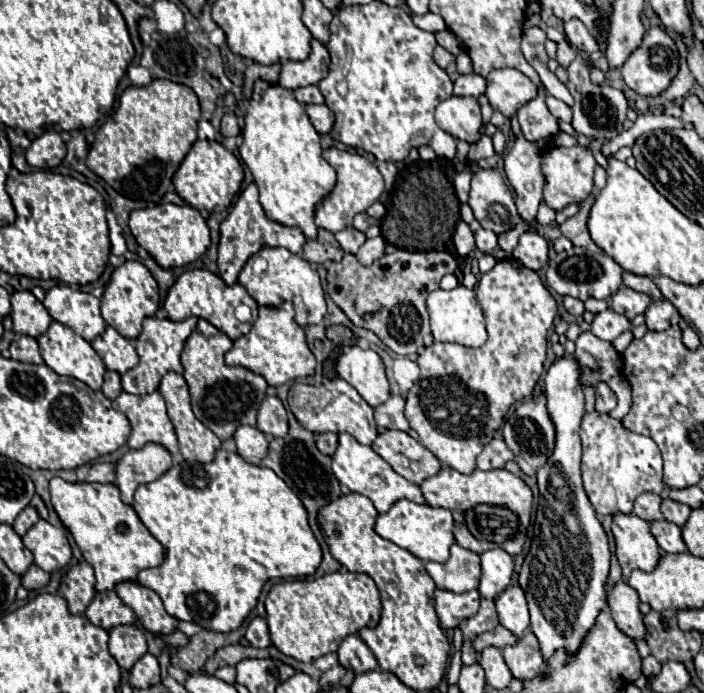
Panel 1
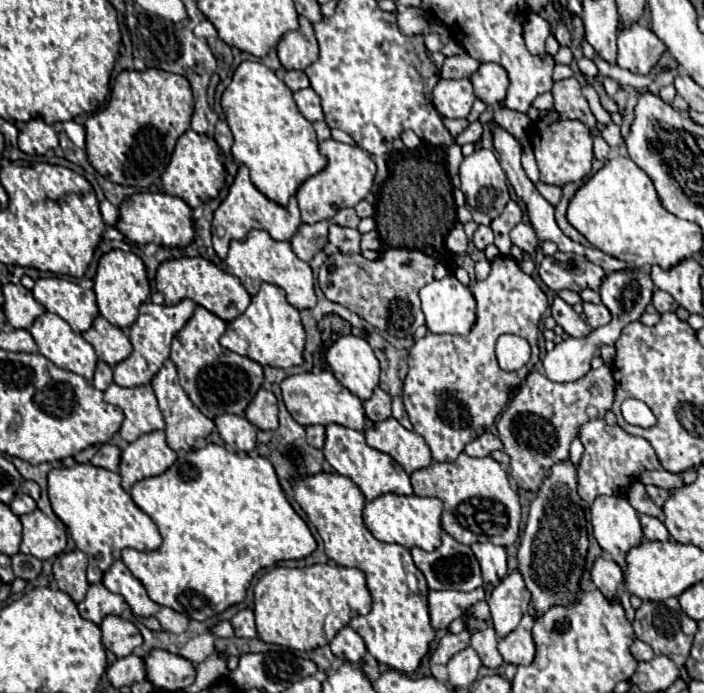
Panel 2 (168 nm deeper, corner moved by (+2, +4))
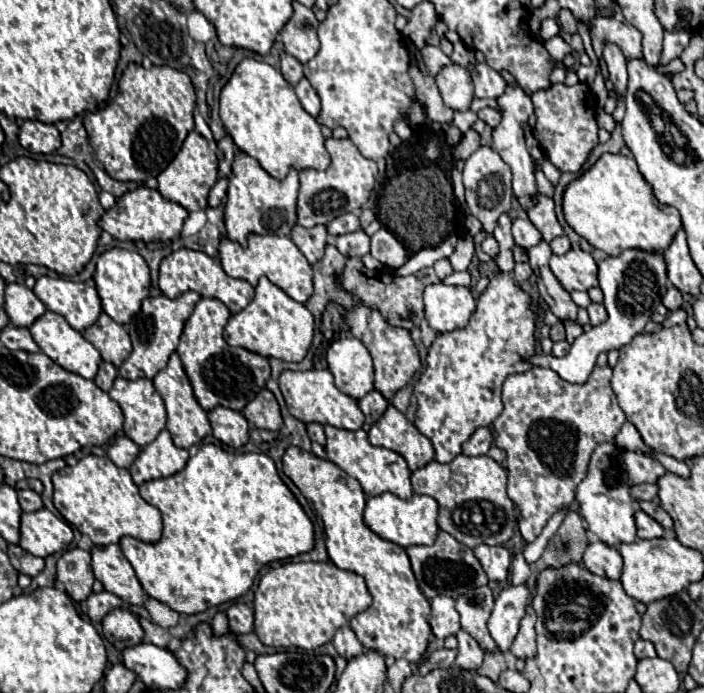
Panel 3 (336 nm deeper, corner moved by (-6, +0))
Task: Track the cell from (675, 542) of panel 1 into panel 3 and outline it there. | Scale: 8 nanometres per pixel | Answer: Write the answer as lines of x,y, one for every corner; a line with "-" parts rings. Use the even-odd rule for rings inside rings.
643,510
635,512
635,524
637,524
637,538
661,538
665,536
665,530

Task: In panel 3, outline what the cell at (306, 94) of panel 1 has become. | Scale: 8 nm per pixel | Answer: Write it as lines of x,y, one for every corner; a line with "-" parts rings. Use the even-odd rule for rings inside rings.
281,52
279,58
281,58
281,74
283,74
283,78
291,86
297,86
297,82
303,78
303,64
297,58
289,56
287,52

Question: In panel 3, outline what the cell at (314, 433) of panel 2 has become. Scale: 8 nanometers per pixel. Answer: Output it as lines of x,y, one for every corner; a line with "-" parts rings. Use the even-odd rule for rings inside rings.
311,422
307,424
307,432
309,432
309,438
321,446
325,446
325,432
323,432
323,426
317,424
317,422

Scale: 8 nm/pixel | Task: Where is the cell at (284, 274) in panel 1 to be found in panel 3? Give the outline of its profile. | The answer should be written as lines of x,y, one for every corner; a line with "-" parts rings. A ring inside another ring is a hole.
249,234
247,236
247,248
241,244
223,238
219,242
219,260
223,270
233,276
233,278
243,278
251,286
257,286
257,280
261,276
267,276
275,286
279,286
287,296
291,296
297,302
305,302
313,294
313,270
311,264
305,260
303,252
293,244
289,236
257,236

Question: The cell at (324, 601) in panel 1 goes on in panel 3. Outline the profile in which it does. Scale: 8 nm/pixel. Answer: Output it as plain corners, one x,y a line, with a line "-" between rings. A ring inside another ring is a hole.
285,562
275,568
269,568
255,590
255,600
253,600
255,634
263,644
275,648
291,648
291,646
303,650
319,648
333,638
337,628
347,626
355,614
367,610
369,604
371,604
371,596
367,592
363,576
349,570
341,570
333,562

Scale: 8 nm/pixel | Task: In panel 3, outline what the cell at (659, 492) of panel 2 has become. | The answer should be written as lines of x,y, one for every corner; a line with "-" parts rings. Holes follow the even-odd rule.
637,484
629,488
633,500
657,500
657,486
655,484

